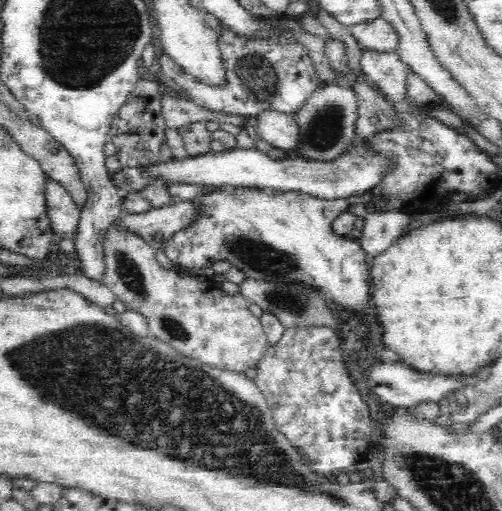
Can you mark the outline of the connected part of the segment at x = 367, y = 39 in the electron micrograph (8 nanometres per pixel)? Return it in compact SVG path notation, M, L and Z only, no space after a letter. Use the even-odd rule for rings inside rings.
M381 16L349 27L360 48L379 52L397 51L397 34Z

